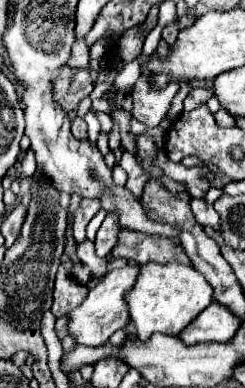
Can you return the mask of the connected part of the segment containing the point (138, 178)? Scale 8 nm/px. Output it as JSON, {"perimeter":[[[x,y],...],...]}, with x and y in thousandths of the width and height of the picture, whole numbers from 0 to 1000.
{"perimeter":[[[506,389],[506,399],[498,399],[498,410],[482,415],[482,425],[490,425],[522,451],[518,472],[510,477],[514,487],[551,508],[567,510],[596,466],[612,461],[612,451],[547,415],[547,399],[522,394],[522,389]]]}

